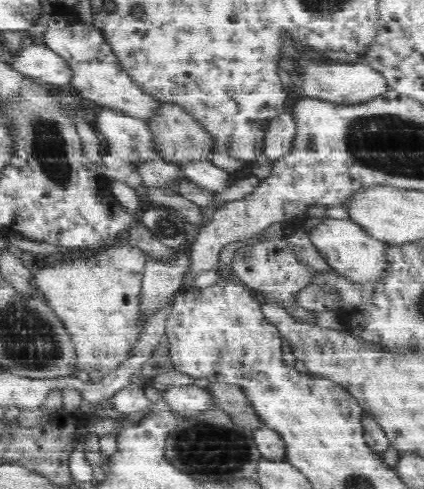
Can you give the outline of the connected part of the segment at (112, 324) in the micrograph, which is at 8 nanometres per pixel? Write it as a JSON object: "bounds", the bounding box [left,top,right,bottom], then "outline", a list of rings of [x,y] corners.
{"bounds":[37,241,147,375],"outline":[[[113,241],[87,257],[79,257],[75,261],[62,261],[45,267],[37,273],[39,287],[49,297],[53,309],[59,317],[65,319],[67,328],[71,332],[77,352],[77,367],[79,371],[87,374],[93,370],[99,370],[104,375],[115,371],[123,361],[131,357],[131,351],[135,343],[139,341],[144,325],[146,324],[147,312],[143,310],[143,279],[146,273],[147,254],[137,244],[125,242],[113,244]]]}

